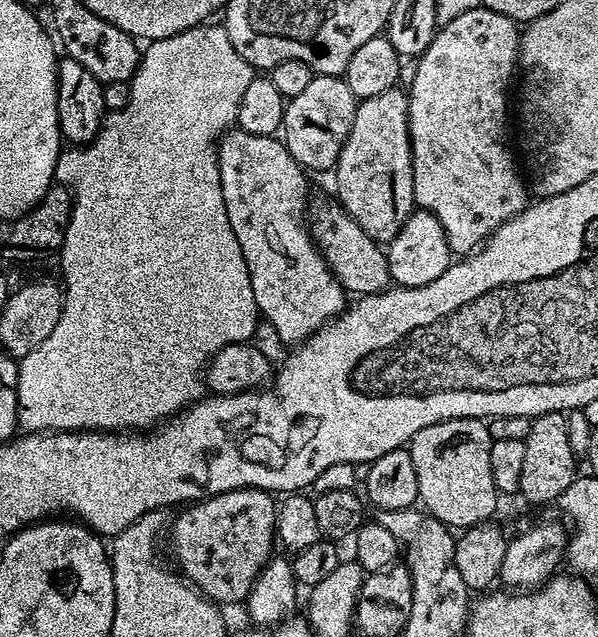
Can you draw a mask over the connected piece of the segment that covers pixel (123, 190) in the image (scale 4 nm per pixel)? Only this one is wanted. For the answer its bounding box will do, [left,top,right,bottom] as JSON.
[16,23,261,433]

